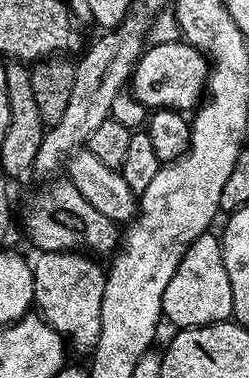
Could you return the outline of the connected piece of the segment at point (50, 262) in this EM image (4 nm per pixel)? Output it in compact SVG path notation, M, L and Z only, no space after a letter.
M60 250L59 252L41 252L32 259L33 267L33 306L36 313L55 332L59 332L66 339L70 347L73 346L85 356L92 355L97 337L99 336L99 320L103 308L103 288L105 287L106 271L101 270L100 261L94 260L88 253Z

